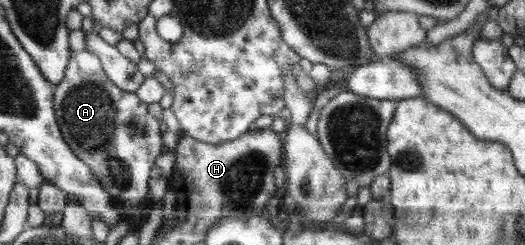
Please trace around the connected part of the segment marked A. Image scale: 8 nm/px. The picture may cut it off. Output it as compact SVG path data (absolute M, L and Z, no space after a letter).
M82 50L69 58L64 78L55 85L54 109L58 127L70 151L91 169L104 190L113 198L130 204L126 210L128 215L147 211L151 198L148 187L151 169L158 155L165 151L159 121L148 112L148 105L141 102L135 92L122 90L108 80L100 58Z

